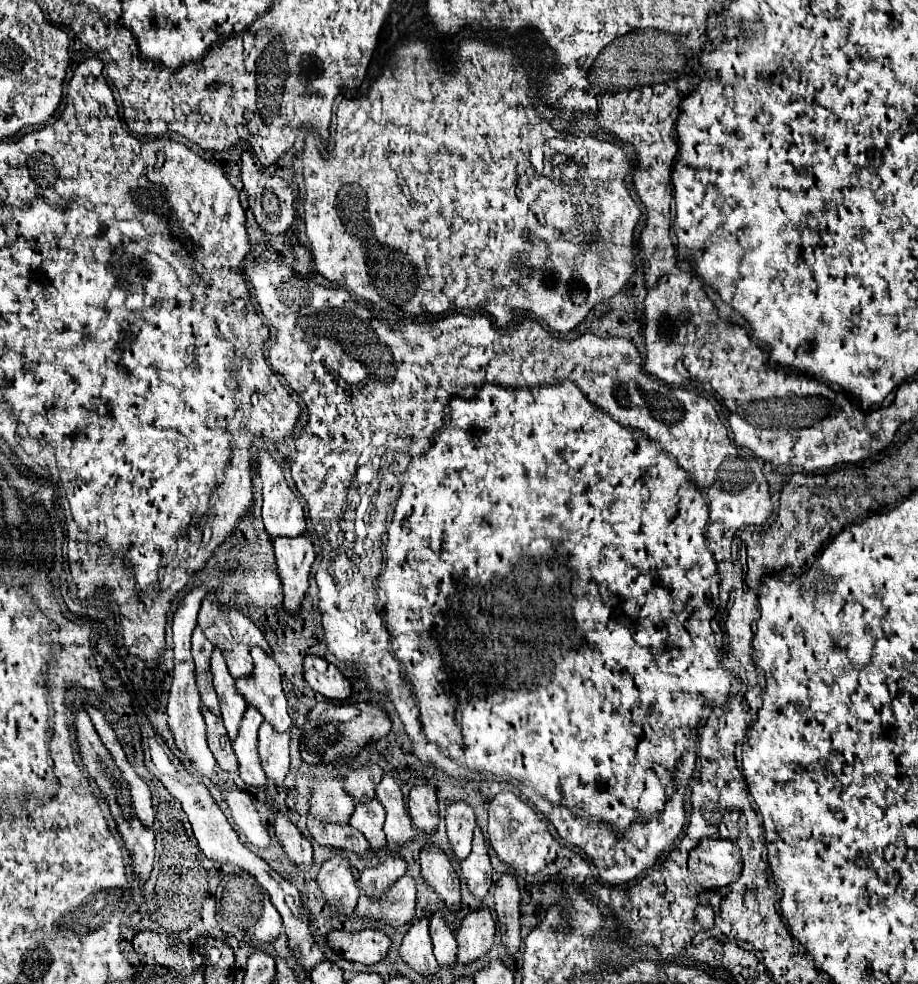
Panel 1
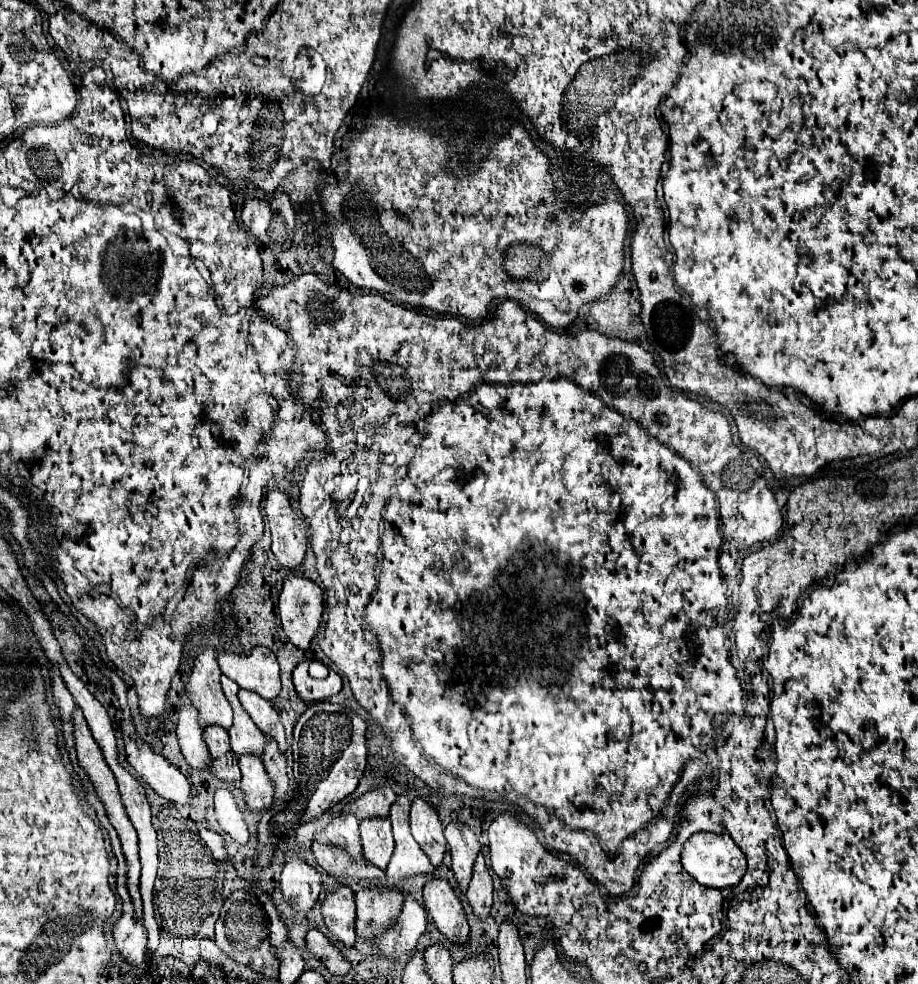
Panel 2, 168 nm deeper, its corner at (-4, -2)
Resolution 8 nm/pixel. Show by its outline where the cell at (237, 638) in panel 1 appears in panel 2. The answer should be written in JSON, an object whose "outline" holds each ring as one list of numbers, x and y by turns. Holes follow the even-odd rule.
{"outline":[[254,647,246,655,216,651,216,659,226,677,240,687,258,693,264,699,276,699,280,693,280,667,276,655,268,647]]}

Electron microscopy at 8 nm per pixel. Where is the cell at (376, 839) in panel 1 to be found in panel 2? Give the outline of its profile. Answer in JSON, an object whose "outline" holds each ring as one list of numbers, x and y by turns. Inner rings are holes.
{"outline":[[366,819,360,823,360,835,362,835,366,861,376,865,378,869,386,869,392,857,392,851,394,851,390,821,388,819]]}

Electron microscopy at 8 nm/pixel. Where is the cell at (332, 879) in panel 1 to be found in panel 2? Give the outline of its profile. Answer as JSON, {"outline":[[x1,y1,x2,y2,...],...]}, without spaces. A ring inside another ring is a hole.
{"outline":[[340,887,332,895,322,895,322,915,328,931,344,945,352,947,356,941,354,921,356,921,356,903,350,887]]}

